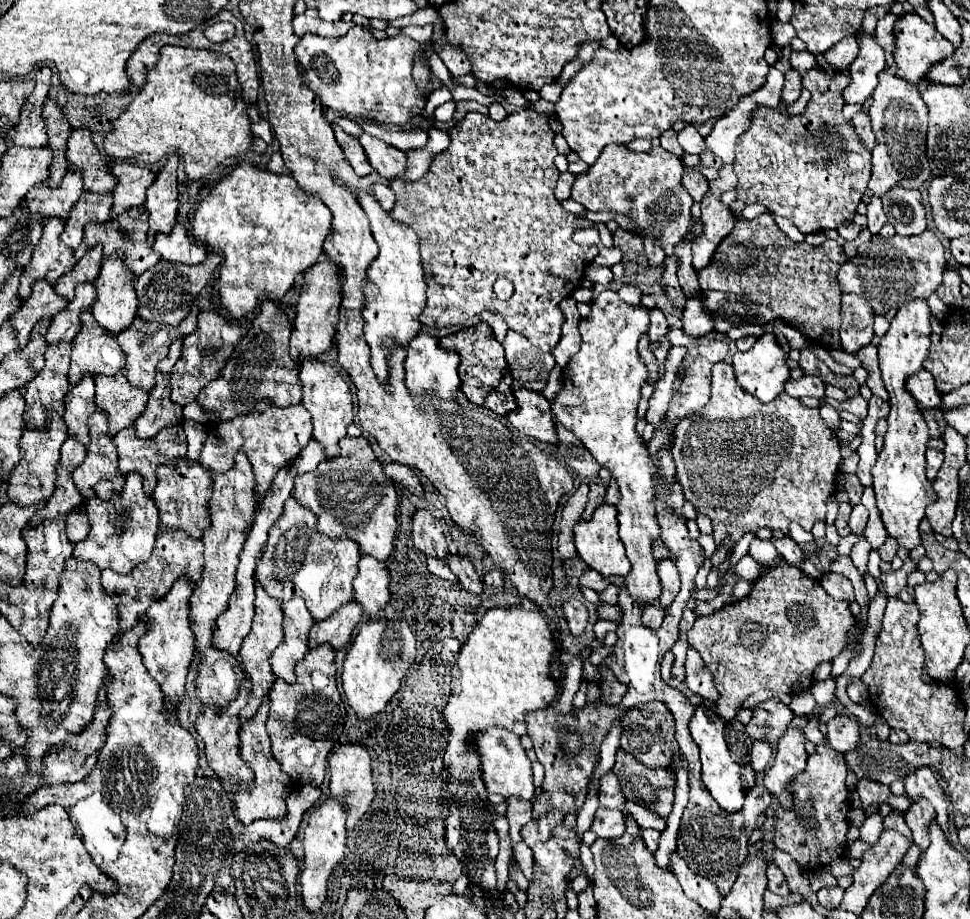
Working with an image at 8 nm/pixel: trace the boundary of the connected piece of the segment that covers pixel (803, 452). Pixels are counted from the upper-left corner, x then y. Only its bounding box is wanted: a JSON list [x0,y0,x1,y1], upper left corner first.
[673,363,841,551]

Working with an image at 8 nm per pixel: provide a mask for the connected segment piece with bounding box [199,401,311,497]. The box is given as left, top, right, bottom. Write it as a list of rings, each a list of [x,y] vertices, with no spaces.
[[[257,401],[253,413],[239,415],[231,421],[221,421],[207,437],[203,451],[199,455],[199,463],[217,473],[225,473],[227,469],[233,467],[233,457],[237,451],[247,453],[247,457],[253,463],[255,469],[255,479],[257,479],[257,495],[263,497],[265,491],[271,487],[273,477],[277,471],[295,459],[299,451],[307,445],[311,439],[311,413],[303,409],[301,403],[289,405],[289,407],[277,407],[273,401]]]

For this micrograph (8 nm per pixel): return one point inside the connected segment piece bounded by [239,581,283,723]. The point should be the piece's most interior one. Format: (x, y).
(267, 633)

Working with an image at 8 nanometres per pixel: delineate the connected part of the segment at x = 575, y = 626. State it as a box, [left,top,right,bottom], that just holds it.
[563,599,587,635]

